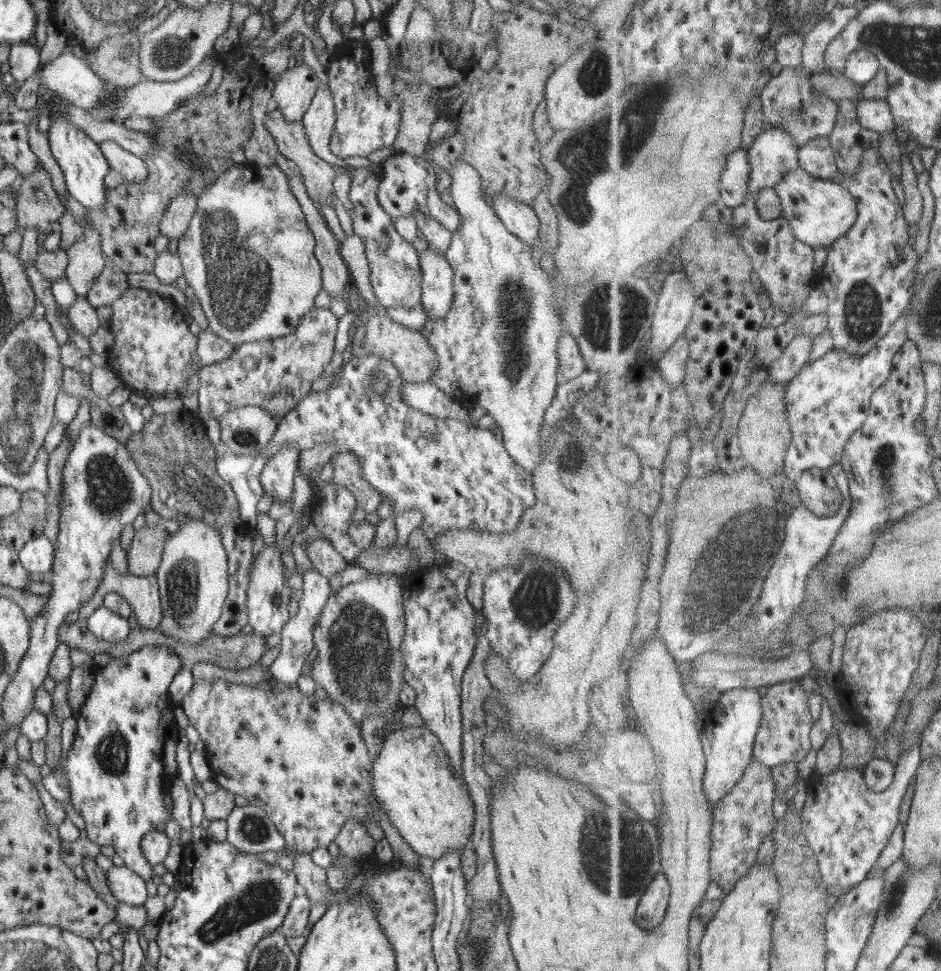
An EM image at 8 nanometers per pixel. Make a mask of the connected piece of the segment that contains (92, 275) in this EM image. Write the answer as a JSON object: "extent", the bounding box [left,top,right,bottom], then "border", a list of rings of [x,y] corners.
{"extent":[65,225,108,297],"border":[[[91,225],[83,228],[83,235],[65,253],[68,266],[65,277],[80,297],[88,294],[96,277],[108,264],[101,249],[100,233]]]}

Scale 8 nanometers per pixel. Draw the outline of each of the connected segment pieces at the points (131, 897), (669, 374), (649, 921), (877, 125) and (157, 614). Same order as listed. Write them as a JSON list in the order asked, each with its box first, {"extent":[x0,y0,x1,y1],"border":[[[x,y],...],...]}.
[{"extent":[106,866,148,906],"border":[[[112,866],[106,874],[106,882],[119,902],[132,906],[140,906],[146,902],[148,897],[146,882],[126,866],[120,868]]]},{"extent":[660,334,692,387],"border":[[[688,334],[684,335],[674,346],[664,359],[660,361],[660,367],[664,376],[670,381],[670,385],[680,387],[689,378],[688,367],[692,354],[690,339]]]},{"extent":[638,872,672,929],"border":[[[662,872],[643,896],[639,906],[638,924],[647,929],[659,927],[667,918],[672,895],[671,881],[667,874]]]},{"extent":[859,99,897,133],"border":[[[864,99],[859,101],[861,123],[880,133],[895,132],[897,122],[893,104],[888,99]]]},{"extent":[78,557,163,628],"border":[[[110,557],[96,594],[82,604],[78,616],[87,619],[96,608],[104,605],[105,595],[111,592],[124,596],[140,626],[158,628],[163,612],[157,577],[120,574],[111,564]]]}]

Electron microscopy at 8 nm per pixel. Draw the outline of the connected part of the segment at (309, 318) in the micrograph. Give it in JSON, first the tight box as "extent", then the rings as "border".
{"extent":[195,306,339,421],"border":[[[314,306],[302,318],[293,333],[273,340],[242,344],[236,347],[232,358],[226,358],[212,366],[204,366],[199,376],[198,401],[200,401],[200,406],[195,413],[199,418],[210,416],[219,421],[229,410],[246,406],[260,407],[267,410],[274,418],[294,409],[309,394],[312,381],[316,381],[324,372],[324,368],[330,364],[335,354],[338,322],[339,319],[330,309]]]}

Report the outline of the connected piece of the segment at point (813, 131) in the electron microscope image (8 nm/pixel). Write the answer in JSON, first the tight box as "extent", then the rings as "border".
{"extent":[762,65,841,149],"border":[[[805,65],[784,67],[784,70],[765,88],[762,97],[765,114],[770,124],[787,128],[796,137],[800,149],[813,139],[832,136],[837,129],[841,102],[822,91],[817,91],[812,71]]]}

